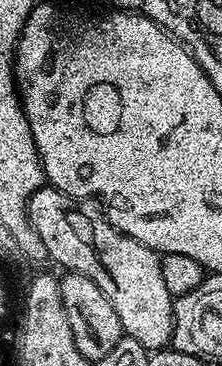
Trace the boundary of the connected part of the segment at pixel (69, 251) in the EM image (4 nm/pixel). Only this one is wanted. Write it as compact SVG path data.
M44 186L30 195L26 209L31 226L44 241L47 257L51 261L54 259L56 263L63 264L63 269L92 278L92 282L96 282L96 286L104 290L108 302L112 302L112 310L116 310L116 318L120 318L120 326L125 335L136 338L136 342L140 342L140 346L148 350L157 350L169 345L174 329L175 297L168 294L168 286L164 283L160 271L162 256L159 253L112 226L105 211L90 198L69 196L59 188Z

